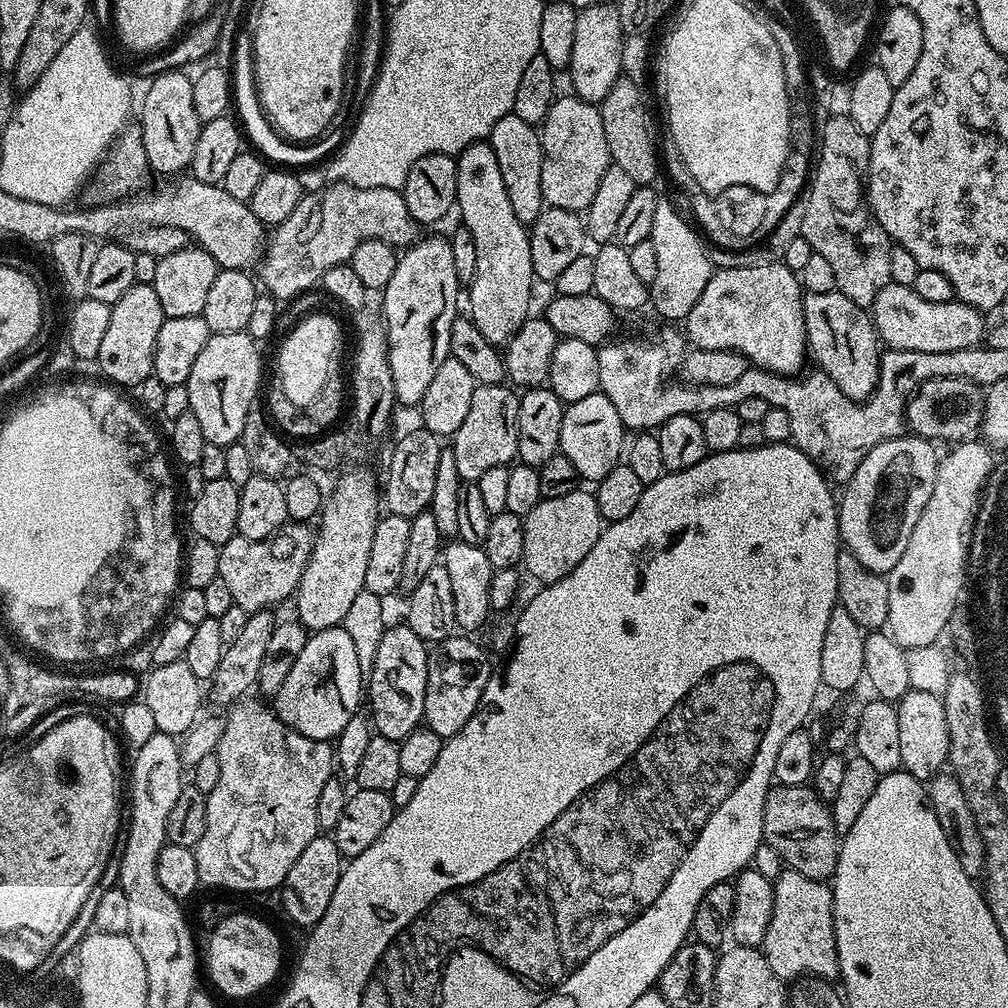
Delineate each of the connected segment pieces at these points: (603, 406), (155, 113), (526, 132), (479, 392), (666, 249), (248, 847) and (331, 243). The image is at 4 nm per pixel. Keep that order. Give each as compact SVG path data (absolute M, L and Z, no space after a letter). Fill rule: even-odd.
M598 390L590 394L590 398L578 398L578 402L565 407L559 455L570 458L570 463L574 466L574 470L578 470L581 481L598 482L606 478L606 474L610 474L610 470L614 470L616 464L621 463L622 453L626 448L626 436L624 440L624 435L626 435L626 429L622 418L618 418L618 410L614 410L614 402L610 402L610 398L606 398L604 393Z
M177 70L161 76L151 77L148 93L144 96L144 105L140 108L138 123L142 130L142 146L146 146L146 162L153 173L161 172L162 177L168 178L173 174L183 173L191 169L194 158L194 145L198 143L201 122L194 111L194 86L192 76L187 71Z
M509 114L498 118L498 122L494 122L490 143L494 150L494 158L498 158L498 170L502 170L502 182L506 182L506 195L510 198L510 206L514 210L514 215L525 226L531 226L546 207L542 194L543 142L541 133L533 125L522 122L522 118Z
M507 383L503 384L477 384L474 390L474 398L470 398L470 410L462 426L450 437L450 447L458 465L458 474L461 481L475 482L486 474L494 466L508 466L517 459L518 450L518 406L520 396L512 393L513 389Z
M668 198L660 199L658 211L654 214L652 231L658 270L650 286L650 308L653 308L664 322L687 321L690 310L694 310L694 302L702 298L702 290L706 290L706 282L710 282L714 271L701 233L691 223L689 224L680 217L679 210L668 201Z
M241 699L231 705L229 712L232 713L227 713L222 738L215 750L218 783L214 790L206 793L206 831L194 849L201 885L229 888L232 892L268 892L283 885L290 866L294 866L302 850L306 850L321 831L318 798L322 795L322 786L334 776L334 748L329 741L298 734L296 727L286 726L271 707L268 709L259 704L264 702L252 699Z
M332 182L327 185L325 192L317 196L306 194L298 202L294 214L286 218L286 222L275 225L266 240L266 247L258 261L260 276L258 280L266 287L267 295L275 296L277 301L292 300L303 294L307 288L321 283L330 270L330 266L347 264L352 259L354 250L367 240L381 240L403 250L417 239L418 225L410 218L410 210L406 210L404 193L399 188L359 188L353 184Z

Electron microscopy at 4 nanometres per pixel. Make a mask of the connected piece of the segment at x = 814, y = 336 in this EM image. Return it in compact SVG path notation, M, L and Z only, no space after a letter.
M804 292L804 325L811 359L816 359L815 367L825 372L846 398L857 402L867 400L880 380L882 355L869 309L859 308L841 292Z

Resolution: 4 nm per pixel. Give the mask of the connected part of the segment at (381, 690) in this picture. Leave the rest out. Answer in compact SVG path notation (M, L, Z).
M407 623L385 627L382 642L378 642L374 666L366 677L366 708L369 708L375 735L399 742L421 727L428 702L429 651L426 641L418 638Z

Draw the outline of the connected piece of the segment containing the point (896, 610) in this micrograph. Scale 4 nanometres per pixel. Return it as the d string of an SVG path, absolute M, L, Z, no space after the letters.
M980 438L961 440L949 448L952 449L948 456L939 457L930 502L926 502L926 510L922 510L922 518L918 518L918 526L914 526L914 534L910 534L910 542L906 542L902 558L898 558L898 566L886 573L890 590L890 614L886 631L896 644L901 644L906 650L936 644L939 636L945 635L950 618L957 615L956 603L960 600L960 591L966 588L966 533L973 523L974 509L985 489L988 455L993 449Z

